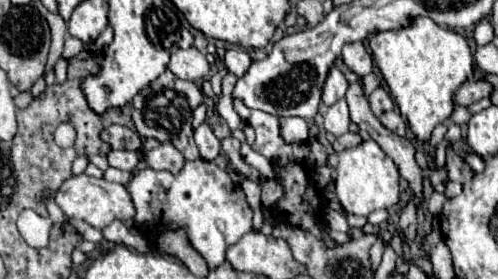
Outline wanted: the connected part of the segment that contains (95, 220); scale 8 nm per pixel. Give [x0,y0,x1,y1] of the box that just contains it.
[55,175,135,229]

